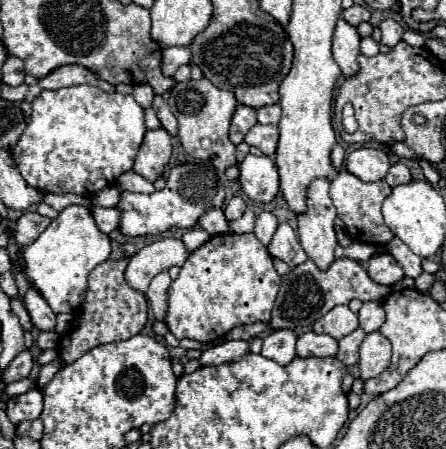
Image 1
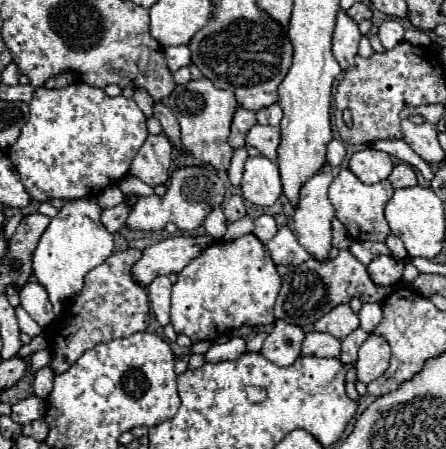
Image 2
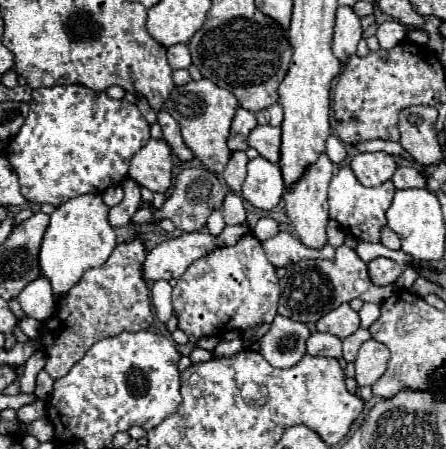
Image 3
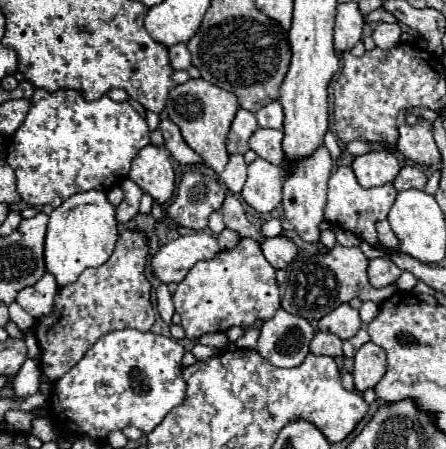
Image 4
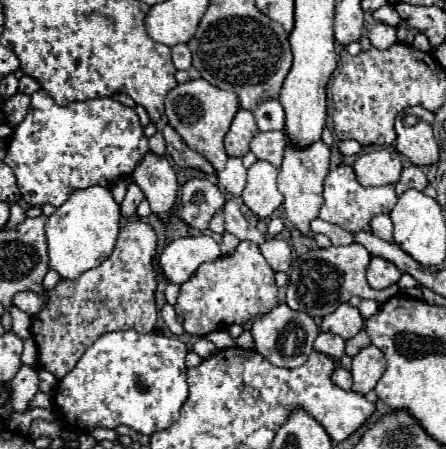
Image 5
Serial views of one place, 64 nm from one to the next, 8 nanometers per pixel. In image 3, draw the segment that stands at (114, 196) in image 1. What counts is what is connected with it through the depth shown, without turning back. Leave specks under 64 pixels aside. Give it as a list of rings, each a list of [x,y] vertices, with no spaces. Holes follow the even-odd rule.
[[[112,186],[112,188],[108,188],[108,190],[102,192],[102,200],[104,200],[104,204],[110,206],[110,208],[116,206],[116,204],[120,204],[122,198],[124,198],[124,190],[122,190],[122,186]]]

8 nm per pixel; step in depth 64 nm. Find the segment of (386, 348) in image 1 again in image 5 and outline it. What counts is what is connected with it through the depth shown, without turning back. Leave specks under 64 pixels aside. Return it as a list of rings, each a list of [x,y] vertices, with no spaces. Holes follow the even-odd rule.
[[[372,344],[362,348],[352,358],[352,378],[354,378],[352,390],[360,394],[368,394],[376,386],[384,370],[386,370],[386,358],[382,350],[378,350]]]

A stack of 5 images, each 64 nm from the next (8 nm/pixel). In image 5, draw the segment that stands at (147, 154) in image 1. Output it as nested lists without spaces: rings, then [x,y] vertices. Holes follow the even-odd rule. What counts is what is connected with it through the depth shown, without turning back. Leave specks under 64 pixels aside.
[[[148,150],[130,174],[130,180],[140,186],[140,190],[150,202],[152,212],[166,222],[178,194],[178,180],[168,158]]]

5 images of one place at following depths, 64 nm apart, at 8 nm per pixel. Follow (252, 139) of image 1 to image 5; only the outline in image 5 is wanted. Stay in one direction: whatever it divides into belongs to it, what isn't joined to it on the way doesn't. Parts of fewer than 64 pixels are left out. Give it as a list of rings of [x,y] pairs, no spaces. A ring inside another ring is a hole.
[[[258,132],[250,142],[250,150],[256,154],[256,158],[266,160],[276,168],[280,168],[282,164],[284,148],[286,148],[284,132]]]

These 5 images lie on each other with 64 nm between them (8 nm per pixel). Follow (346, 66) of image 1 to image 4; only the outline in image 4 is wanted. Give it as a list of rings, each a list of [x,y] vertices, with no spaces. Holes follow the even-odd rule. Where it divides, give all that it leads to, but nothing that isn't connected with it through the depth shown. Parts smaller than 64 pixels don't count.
[[[356,2],[338,4],[336,12],[336,26],[334,26],[334,50],[338,54],[350,52],[356,42],[362,38],[364,16],[358,10]]]

